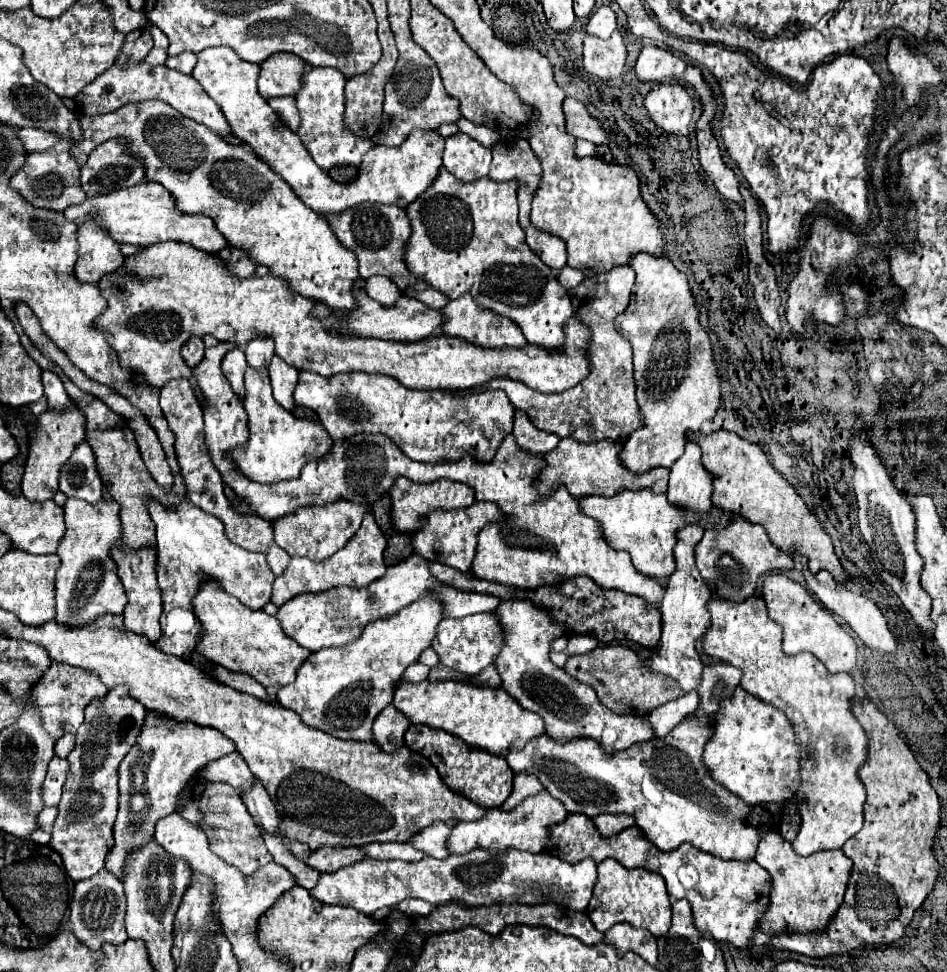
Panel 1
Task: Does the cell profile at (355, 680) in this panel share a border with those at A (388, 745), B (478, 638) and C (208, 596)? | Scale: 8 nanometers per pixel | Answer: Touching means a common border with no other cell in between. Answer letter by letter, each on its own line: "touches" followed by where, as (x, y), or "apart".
A: touches (375, 718)
B: touches (435, 632)
C: touches (296, 671)

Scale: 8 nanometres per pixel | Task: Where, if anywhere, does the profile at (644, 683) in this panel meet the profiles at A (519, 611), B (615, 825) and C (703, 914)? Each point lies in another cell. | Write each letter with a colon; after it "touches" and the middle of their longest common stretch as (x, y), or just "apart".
A: touches (598, 696)
B: apart
C: apart

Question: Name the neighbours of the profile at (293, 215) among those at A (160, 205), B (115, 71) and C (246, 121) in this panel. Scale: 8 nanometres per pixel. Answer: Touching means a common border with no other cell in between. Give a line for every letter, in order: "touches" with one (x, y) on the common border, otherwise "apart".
A: touches (188, 213)
B: touches (168, 105)
C: touches (284, 181)

